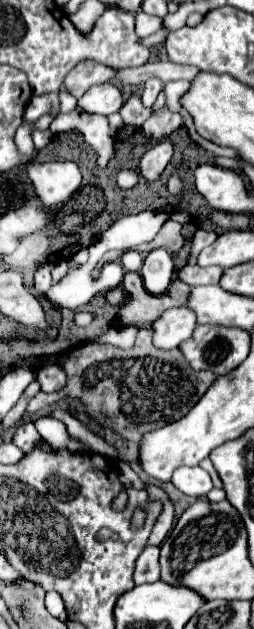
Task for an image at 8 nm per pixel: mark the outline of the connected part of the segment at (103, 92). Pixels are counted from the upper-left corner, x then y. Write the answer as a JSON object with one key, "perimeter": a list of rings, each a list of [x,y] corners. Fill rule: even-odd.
{"perimeter":[[[96,84],[82,98],[78,98],[78,106],[92,114],[110,116],[118,112],[124,104],[122,90],[116,84]]]}

